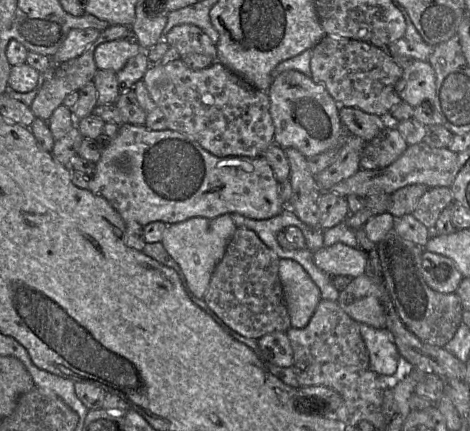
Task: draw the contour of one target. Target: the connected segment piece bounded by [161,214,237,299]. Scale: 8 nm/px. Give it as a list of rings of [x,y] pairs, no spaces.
[[[223,214],[215,218],[192,217],[167,225],[161,243],[181,268],[186,285],[195,297],[204,298],[212,273],[223,258],[236,228],[230,214]]]

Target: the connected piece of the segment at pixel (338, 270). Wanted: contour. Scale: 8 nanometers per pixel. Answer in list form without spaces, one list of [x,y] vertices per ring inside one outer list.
[[[335,243],[313,252],[314,264],[329,276],[358,277],[364,274],[366,259],[357,249]]]

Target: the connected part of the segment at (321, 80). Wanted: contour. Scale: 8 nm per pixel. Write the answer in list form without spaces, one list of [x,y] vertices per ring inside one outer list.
[[[325,35],[312,50],[311,78],[325,88],[339,106],[388,118],[391,110],[402,102],[395,86],[404,70],[386,50],[367,42],[330,35]]]

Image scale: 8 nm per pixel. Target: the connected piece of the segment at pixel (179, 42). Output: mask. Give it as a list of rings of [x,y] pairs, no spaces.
[[[181,24],[173,27],[165,36],[167,43],[175,48],[180,56],[202,54],[217,59],[217,48],[210,38],[197,26]]]

